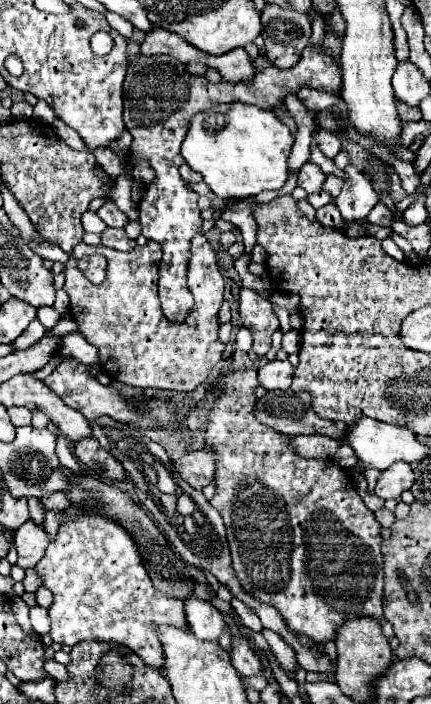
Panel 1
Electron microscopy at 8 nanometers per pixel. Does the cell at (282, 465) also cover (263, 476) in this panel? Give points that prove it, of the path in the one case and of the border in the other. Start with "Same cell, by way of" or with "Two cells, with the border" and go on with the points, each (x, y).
Same cell, by way of (273, 472)

